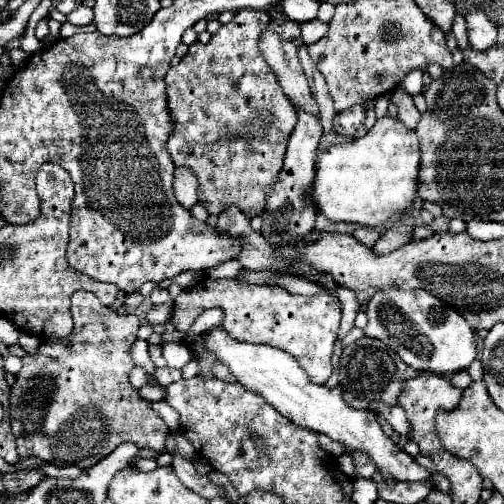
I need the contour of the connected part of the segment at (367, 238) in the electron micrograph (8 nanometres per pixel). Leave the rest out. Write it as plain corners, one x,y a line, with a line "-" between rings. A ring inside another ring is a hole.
356,228
356,230
352,232
352,236
354,236
358,242
362,242
364,246
372,248
374,242
380,238
380,230
374,230
374,228

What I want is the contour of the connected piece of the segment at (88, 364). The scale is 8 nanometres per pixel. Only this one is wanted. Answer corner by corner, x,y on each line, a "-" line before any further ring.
80,290
72,296
74,330
66,338
42,340
34,354
22,358
22,370
16,374
16,382
10,388
10,424
18,440
20,458
38,456
50,464
78,466
82,470
98,464
122,442
136,442
140,448
166,452
168,426
158,412
152,410
152,402
140,398
138,390
128,382
128,374
134,368
130,348
136,340
140,320
134,314
116,314
104,306
92,292

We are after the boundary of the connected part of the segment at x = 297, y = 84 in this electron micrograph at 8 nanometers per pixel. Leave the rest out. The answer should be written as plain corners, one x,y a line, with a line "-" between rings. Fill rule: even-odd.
270,20
270,24
266,24
266,32
262,32
262,40
258,42
258,48
264,56
264,60
270,64
270,68
278,76
278,82
280,82
284,94
292,100
292,104
296,108
304,108
312,114
318,114
318,104
308,90
306,76
304,76
302,64
298,60
298,44
302,44
302,34
300,34
300,24
296,20

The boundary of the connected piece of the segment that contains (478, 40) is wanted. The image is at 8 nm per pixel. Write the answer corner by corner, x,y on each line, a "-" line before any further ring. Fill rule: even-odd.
480,8
470,10
464,18
468,26
468,42
472,48
488,50
490,46
496,44
496,26
494,22
488,20
488,16

